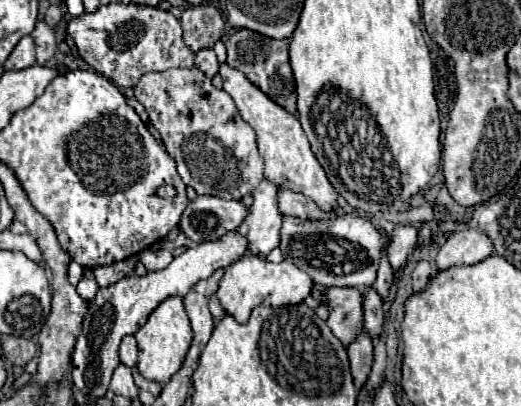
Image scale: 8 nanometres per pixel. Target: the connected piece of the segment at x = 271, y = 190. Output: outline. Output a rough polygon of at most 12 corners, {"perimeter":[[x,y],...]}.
{"perimeter":[[263,179],[239,233],[253,241],[255,255],[279,245],[285,215],[279,187]]}

